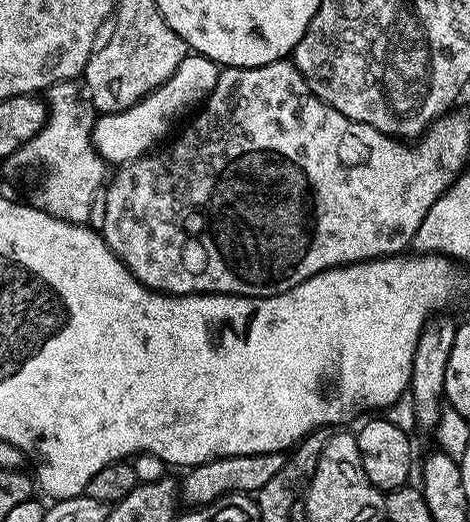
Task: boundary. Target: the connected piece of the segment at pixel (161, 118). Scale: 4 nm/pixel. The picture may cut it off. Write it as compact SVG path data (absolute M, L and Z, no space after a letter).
M188 53L187 58L181 60L181 64L177 64L173 76L169 76L169 80L162 82L154 92L145 95L137 104L121 112L99 114L96 117L95 127L91 132L95 153L104 163L122 164L132 162L135 158L142 158L144 154L154 151L164 141L162 138L176 129L175 121L190 106L195 108L207 101L220 73L219 63L212 58L206 58L204 54Z

